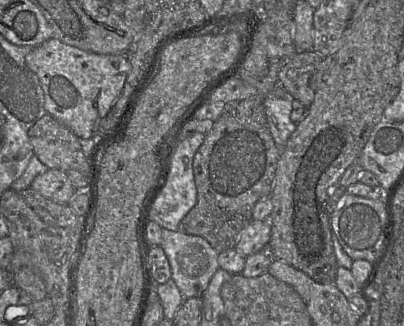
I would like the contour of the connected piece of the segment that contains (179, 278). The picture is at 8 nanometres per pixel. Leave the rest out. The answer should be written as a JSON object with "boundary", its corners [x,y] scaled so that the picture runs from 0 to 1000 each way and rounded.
{"boundary":[[[401,702],[399,761],[423,822],[423,856],[441,877],[453,914],[498,911],[522,853],[542,825],[542,776],[498,724]]]}

